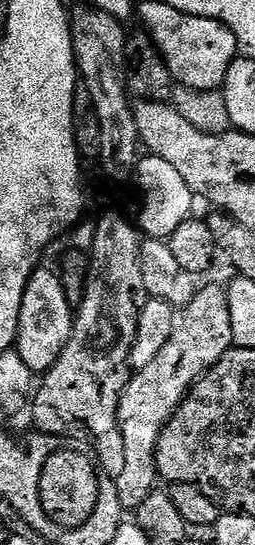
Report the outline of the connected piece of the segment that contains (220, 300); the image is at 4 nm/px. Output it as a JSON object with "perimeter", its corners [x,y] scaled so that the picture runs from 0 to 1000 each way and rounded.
{"perimeter":[[[875,521],[816,523],[804,530],[796,525],[773,528],[761,549],[702,569],[678,613],[635,644],[573,673],[522,683],[459,747],[478,820],[494,828],[494,857],[455,883],[475,936],[529,938],[569,919],[573,908],[616,895],[612,815],[643,780],[690,760],[737,716],[914,633],[890,528]]]}

